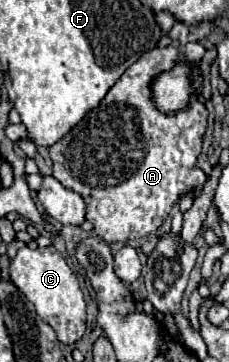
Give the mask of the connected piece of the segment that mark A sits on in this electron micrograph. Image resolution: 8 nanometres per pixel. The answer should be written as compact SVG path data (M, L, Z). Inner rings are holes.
M168 45L166 49L152 49L144 53L136 63L132 63L124 75L112 85L106 97L100 101L96 109L92 109L64 139L50 147L52 159L52 175L66 187L76 191L86 203L86 219L92 221L94 231L106 243L126 243L128 239L140 239L166 221L172 205L182 195L198 197L208 181L208 175L196 167L198 155L202 149L206 125L208 125L208 109L206 105L190 99L186 111L180 111L172 117L160 113L150 99L150 83L152 79L172 69L172 65L180 59L180 47Z

